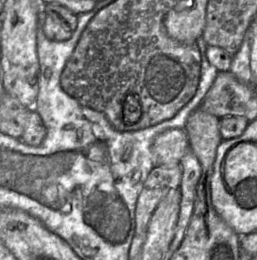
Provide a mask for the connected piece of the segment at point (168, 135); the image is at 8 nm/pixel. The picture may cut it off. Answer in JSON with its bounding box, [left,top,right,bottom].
[151,129,189,166]

